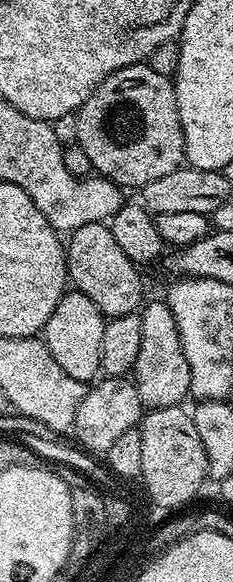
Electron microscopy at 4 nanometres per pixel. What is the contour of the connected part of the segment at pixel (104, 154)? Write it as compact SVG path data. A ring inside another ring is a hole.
M145 62L117 70L102 80L97 90L93 90L91 97L79 107L75 121L75 140L81 150L85 150L92 169L123 188L142 190L149 182L162 178L165 174L173 174L173 170L184 163L181 114L177 114L177 94L172 77L157 74L157 70Z

